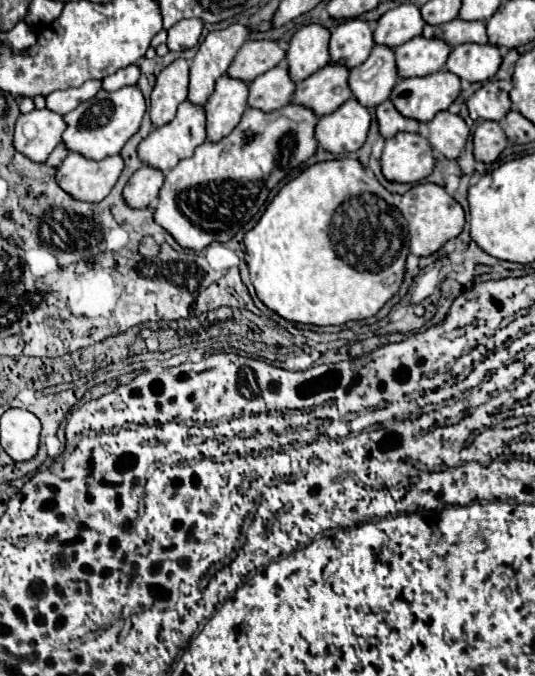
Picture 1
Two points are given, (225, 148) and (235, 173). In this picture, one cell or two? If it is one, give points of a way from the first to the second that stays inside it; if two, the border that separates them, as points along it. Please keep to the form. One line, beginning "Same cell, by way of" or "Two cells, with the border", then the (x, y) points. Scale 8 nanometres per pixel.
Same cell, by way of (229, 162)

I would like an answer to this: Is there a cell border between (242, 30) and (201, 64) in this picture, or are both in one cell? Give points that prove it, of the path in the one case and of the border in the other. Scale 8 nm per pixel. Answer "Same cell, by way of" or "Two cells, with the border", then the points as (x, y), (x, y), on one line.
Same cell, by way of (214, 51)

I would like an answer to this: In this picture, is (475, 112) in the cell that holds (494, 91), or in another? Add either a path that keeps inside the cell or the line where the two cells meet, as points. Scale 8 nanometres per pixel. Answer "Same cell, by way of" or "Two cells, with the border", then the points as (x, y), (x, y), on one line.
Same cell, by way of (484, 101), (472, 110)

